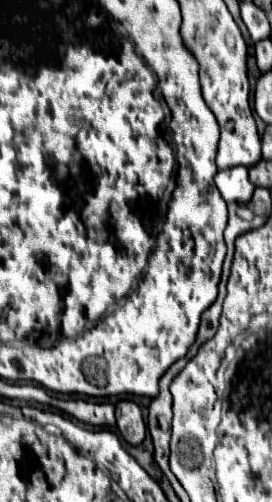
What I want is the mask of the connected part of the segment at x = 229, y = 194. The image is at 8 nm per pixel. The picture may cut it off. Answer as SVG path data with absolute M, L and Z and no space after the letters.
M232 167L232 169L224 169L224 171L216 173L214 181L226 203L250 201L252 193L254 193L254 185L250 185L250 179L246 177L246 173L248 173L246 167Z

